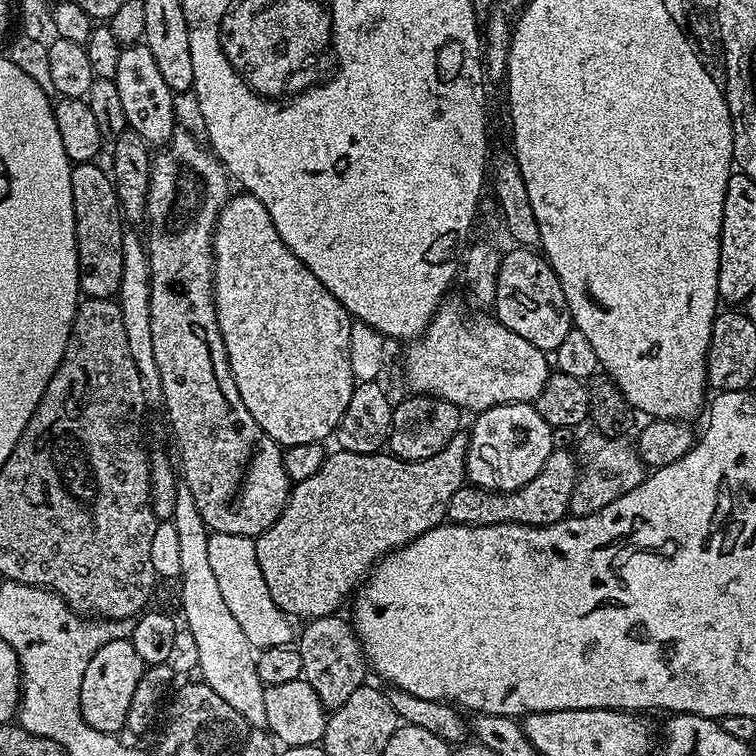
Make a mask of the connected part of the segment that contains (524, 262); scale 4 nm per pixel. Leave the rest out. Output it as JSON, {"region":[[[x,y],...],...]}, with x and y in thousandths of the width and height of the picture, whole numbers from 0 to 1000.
{"region":[[[677,325],[673,329],[673,333],[668,332],[661,340],[653,403],[655,422],[675,437],[680,437],[680,442],[685,442],[685,447],[696,447],[696,452],[712,458],[722,468],[734,467],[737,458],[749,448],[749,442],[754,442],[754,437],[759,433],[757,417],[751,414],[749,389],[743,389],[741,369],[733,362],[733,357],[713,332],[687,325]]]}

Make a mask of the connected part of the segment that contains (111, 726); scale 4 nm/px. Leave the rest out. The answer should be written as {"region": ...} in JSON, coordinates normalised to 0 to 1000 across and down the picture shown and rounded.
{"region":[[[173,845],[147,847],[119,870],[119,881],[114,881],[114,892],[108,892],[108,913],[106,914],[106,938],[114,955],[127,966],[157,970],[168,955],[172,929],[176,927],[177,913],[193,885],[192,876],[183,870],[183,860],[177,860]]]}

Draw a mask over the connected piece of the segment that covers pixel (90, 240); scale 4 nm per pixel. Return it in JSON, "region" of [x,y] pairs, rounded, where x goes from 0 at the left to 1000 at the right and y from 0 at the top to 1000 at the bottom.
{"region":[[[131,216],[95,217],[93,230],[93,251],[98,267],[101,284],[101,335],[106,353],[106,385],[116,394],[135,394],[136,397],[152,393],[161,373],[163,333],[161,320],[165,300],[159,299],[161,276],[153,261],[153,247],[148,245],[148,234],[142,226],[131,222]]]}

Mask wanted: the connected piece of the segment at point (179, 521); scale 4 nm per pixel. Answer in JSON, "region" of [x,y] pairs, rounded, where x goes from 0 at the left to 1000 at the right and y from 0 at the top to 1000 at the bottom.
{"region":[[[237,636],[231,651],[231,669],[225,684],[226,693],[230,693],[233,706],[233,725],[235,728],[235,749],[241,754],[238,765],[238,802],[243,823],[251,836],[253,844],[259,854],[259,873],[267,892],[266,898],[291,923],[298,925],[310,939],[315,939],[323,947],[324,956],[339,966],[353,964],[352,955],[352,926],[351,909],[345,897],[341,896],[339,881],[339,865],[325,839],[320,835],[320,828],[310,812],[304,811],[304,804],[299,800],[299,794],[294,790],[294,780],[288,776],[288,765],[283,761],[283,754],[278,751],[276,738],[276,700],[267,683],[262,679],[261,665],[257,664],[251,646],[243,636]]]}

